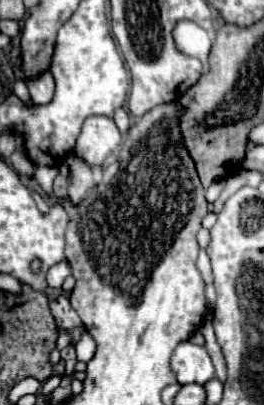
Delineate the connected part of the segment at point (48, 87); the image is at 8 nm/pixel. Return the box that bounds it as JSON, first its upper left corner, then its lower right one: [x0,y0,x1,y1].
[28,69,54,105]

